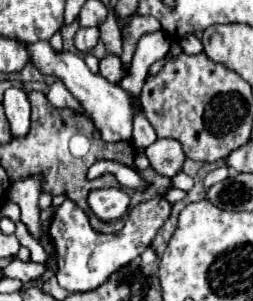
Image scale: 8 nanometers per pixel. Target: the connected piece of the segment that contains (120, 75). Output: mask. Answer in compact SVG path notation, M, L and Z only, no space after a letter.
M106 55L100 61L100 75L110 83L120 83L126 77L126 69L122 65L122 59L118 55Z

